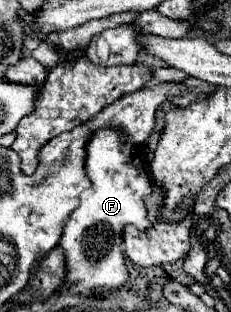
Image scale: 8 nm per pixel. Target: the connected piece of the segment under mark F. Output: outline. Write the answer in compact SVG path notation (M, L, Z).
M102 130L100 134L88 142L86 148L86 172L92 180L92 186L80 194L80 206L70 214L60 246L66 252L66 264L68 264L68 280L72 284L70 292L92 292L96 288L120 288L128 280L128 270L124 264L124 244L122 244L122 228L124 224L134 224L140 230L148 230L148 218L146 218L146 204L144 196L152 192L150 178L144 168L144 162L134 154L134 148L124 144L114 130Z

